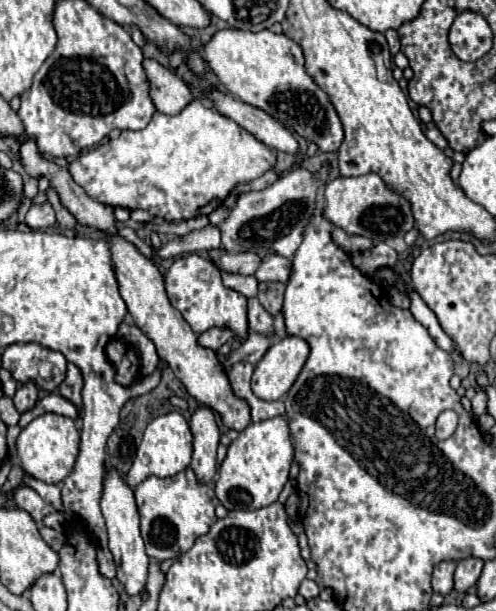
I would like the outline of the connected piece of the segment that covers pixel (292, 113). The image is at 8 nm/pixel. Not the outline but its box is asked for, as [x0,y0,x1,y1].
[203,29,341,153]

